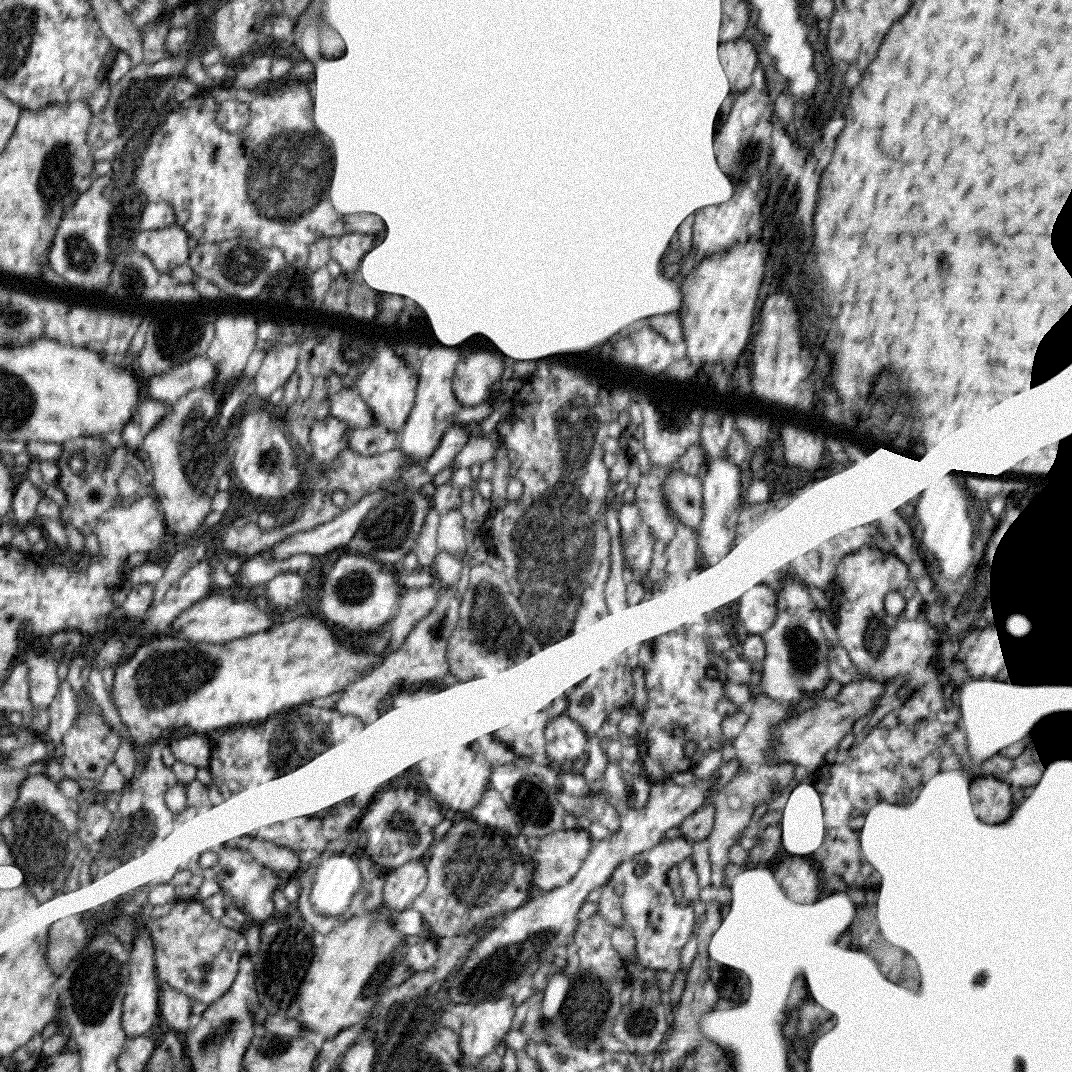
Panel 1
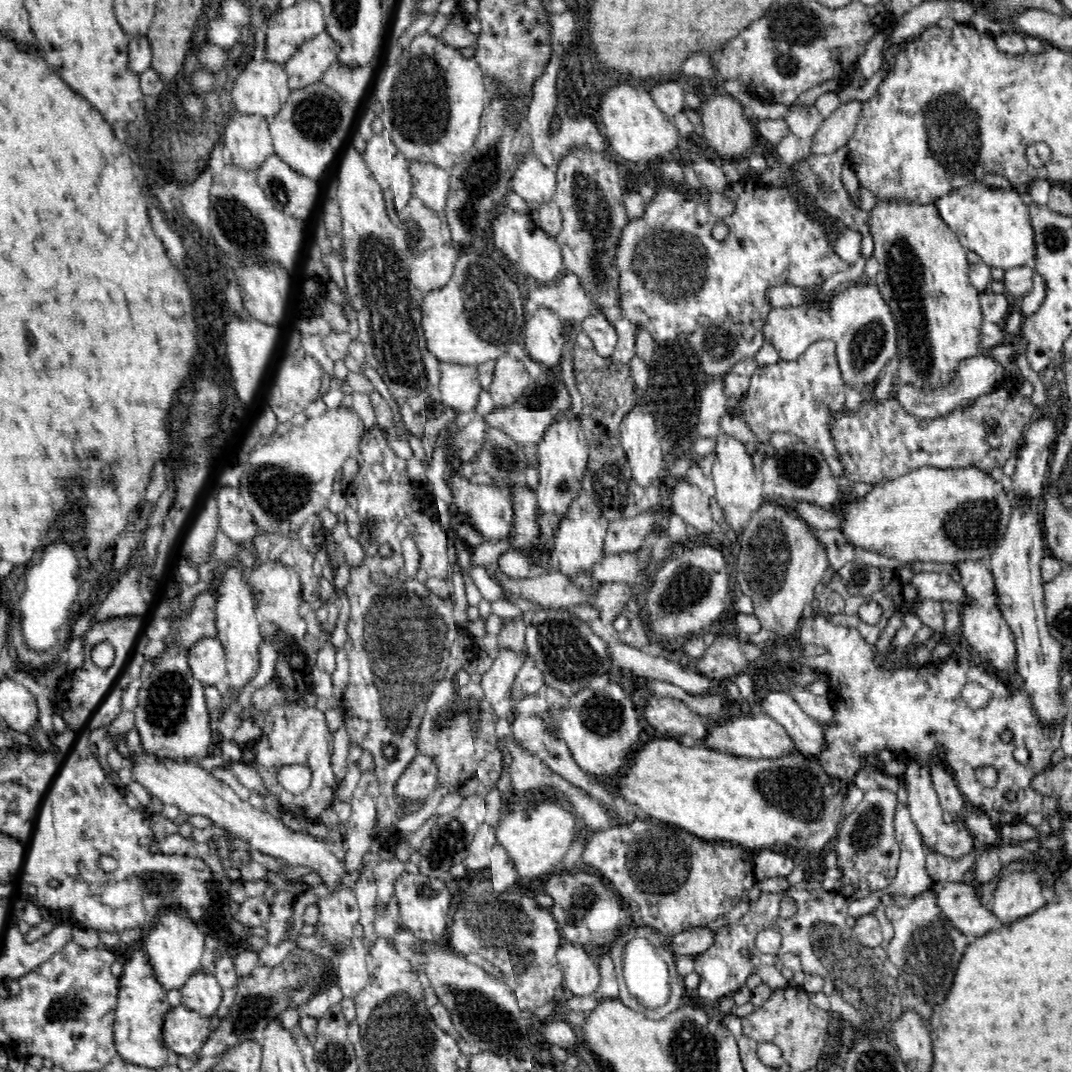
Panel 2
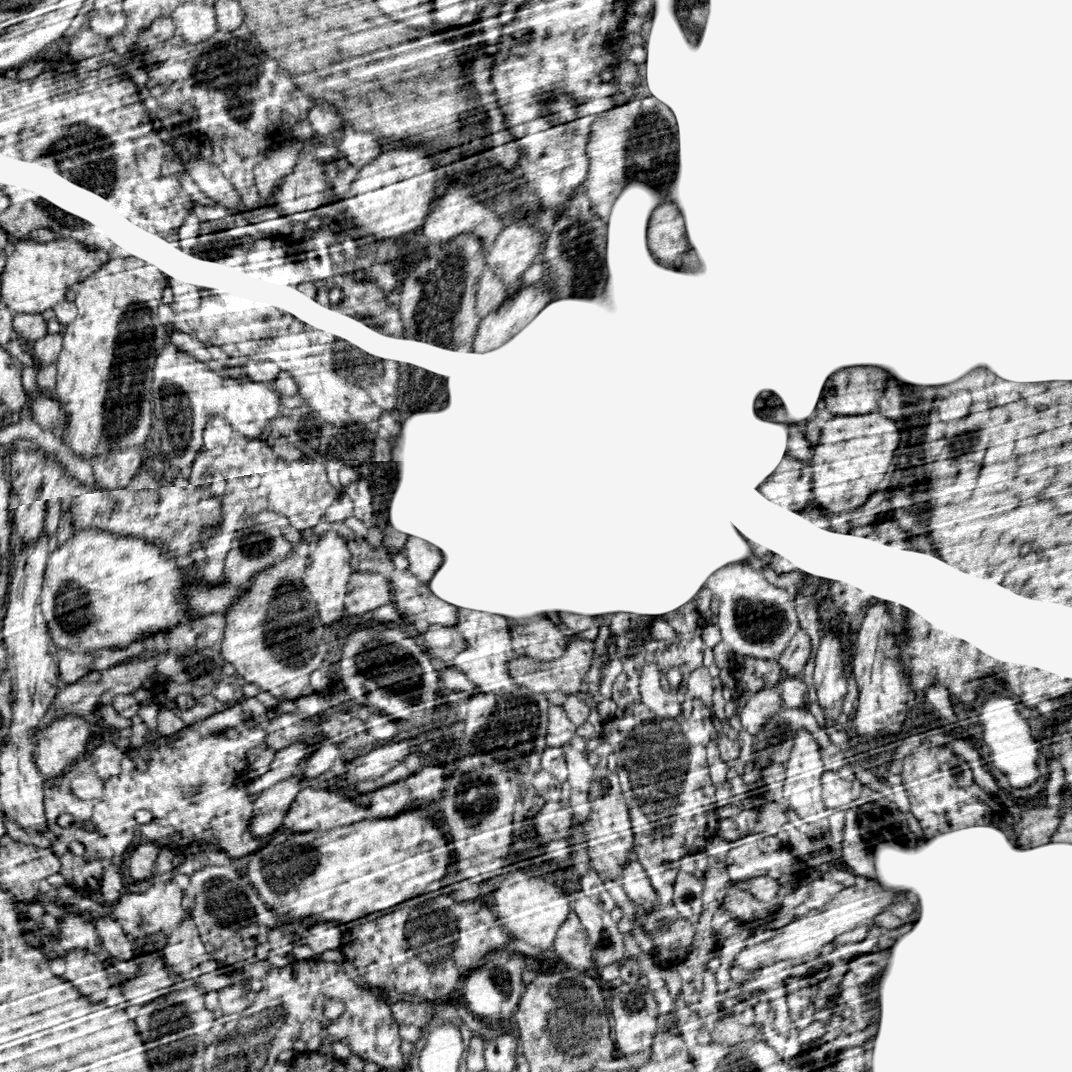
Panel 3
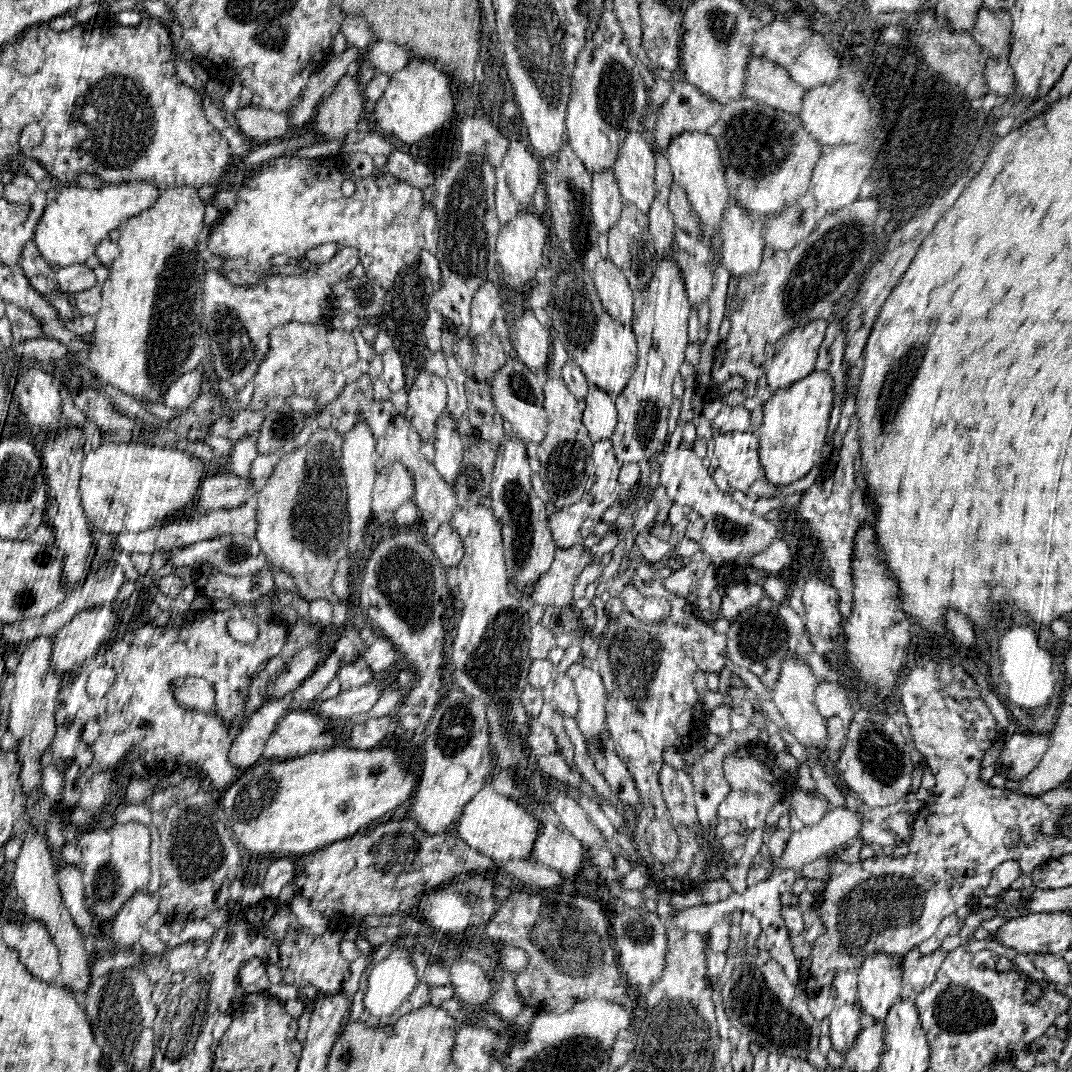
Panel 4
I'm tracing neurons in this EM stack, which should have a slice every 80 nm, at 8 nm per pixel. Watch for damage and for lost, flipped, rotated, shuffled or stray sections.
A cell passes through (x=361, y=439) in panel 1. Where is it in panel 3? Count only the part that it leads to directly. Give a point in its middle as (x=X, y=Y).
(x=445, y=642)

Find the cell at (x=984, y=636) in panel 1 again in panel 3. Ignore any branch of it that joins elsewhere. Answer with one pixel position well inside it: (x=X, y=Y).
(x=1040, y=822)

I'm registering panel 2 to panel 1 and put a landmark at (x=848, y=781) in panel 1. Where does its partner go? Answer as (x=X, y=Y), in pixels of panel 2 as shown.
(x=121, y=824)

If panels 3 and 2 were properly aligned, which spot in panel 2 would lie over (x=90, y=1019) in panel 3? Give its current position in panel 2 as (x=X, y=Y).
(x=1011, y=951)

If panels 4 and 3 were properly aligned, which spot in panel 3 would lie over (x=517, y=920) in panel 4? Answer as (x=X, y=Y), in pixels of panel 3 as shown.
(x=535, y=1003)

